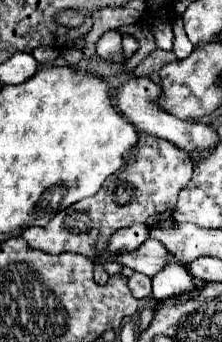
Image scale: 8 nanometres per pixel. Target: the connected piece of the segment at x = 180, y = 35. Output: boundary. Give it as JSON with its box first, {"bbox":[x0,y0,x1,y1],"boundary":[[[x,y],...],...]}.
{"bbox":[172,16,195,60],"boundary":[[[177,16],[172,22],[173,32],[175,33],[175,40],[172,51],[174,55],[180,60],[188,57],[195,49],[194,45],[188,39],[185,30],[184,22],[181,16]]]}

